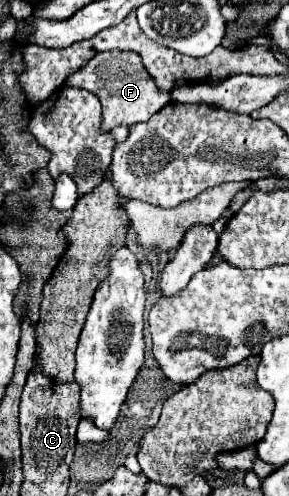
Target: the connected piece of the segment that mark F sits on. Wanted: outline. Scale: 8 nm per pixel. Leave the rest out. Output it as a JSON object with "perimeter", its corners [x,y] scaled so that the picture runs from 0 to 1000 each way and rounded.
{"perimeter":[[[356,103],[336,107],[280,143],[253,147],[225,171],[287,175],[329,183],[356,212],[356,260],[384,264],[398,252],[439,252],[509,244],[529,228],[564,220],[592,204],[592,188],[550,179],[536,159],[509,147],[488,115],[460,103]]]}

